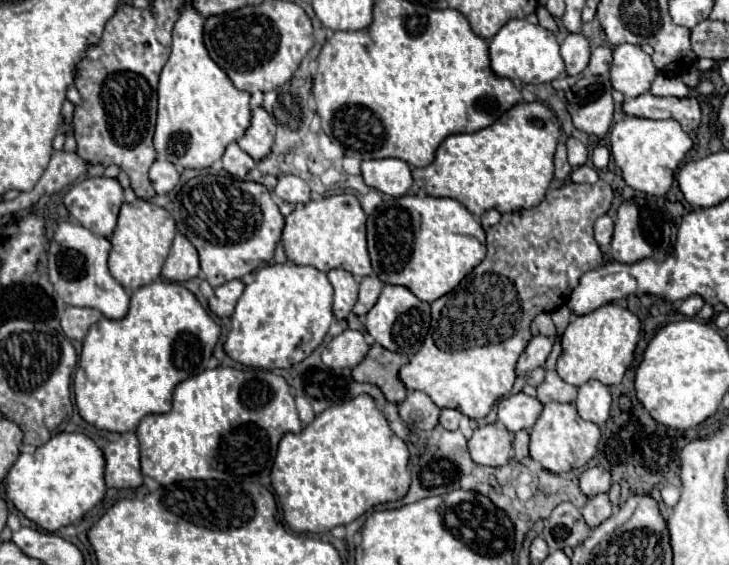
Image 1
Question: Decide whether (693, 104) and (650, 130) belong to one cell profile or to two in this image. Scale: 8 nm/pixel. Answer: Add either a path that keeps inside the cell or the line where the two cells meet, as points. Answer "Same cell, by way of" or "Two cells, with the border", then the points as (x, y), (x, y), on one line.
Two cells, with the border (626, 116), (652, 120), (675, 119), (675, 121), (678, 121), (681, 124), (681, 127), (686, 132), (689, 133)

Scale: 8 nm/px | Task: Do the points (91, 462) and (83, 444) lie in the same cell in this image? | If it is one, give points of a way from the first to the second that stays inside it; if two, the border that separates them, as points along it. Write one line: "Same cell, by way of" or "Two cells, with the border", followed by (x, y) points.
Same cell, by way of (91, 455)

